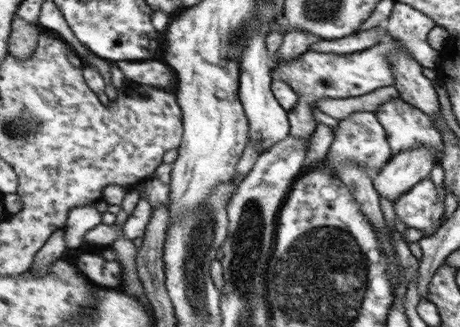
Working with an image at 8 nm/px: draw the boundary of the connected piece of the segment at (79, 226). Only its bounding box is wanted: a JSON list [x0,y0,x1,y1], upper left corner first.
[64,203,102,252]

